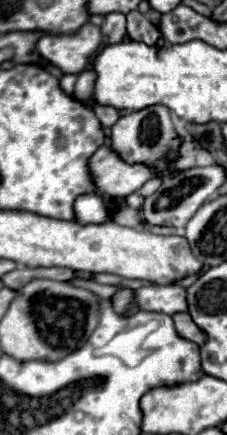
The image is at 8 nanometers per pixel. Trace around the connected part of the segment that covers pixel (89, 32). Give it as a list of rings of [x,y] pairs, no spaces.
[[[92,22],[84,24],[74,36],[44,34],[36,42],[36,52],[66,74],[80,74],[88,66],[88,58],[102,42],[102,32]]]

